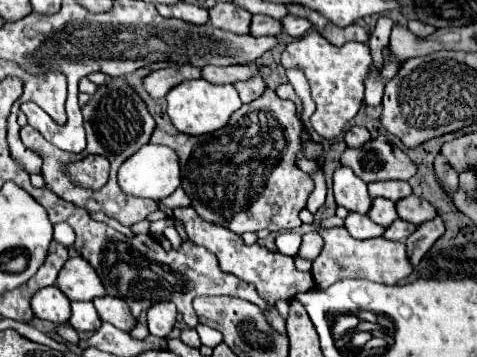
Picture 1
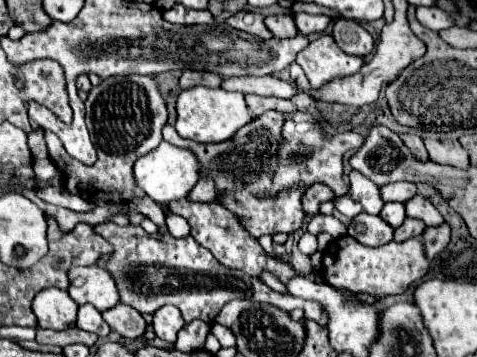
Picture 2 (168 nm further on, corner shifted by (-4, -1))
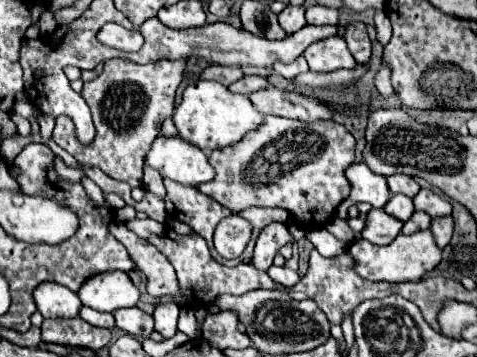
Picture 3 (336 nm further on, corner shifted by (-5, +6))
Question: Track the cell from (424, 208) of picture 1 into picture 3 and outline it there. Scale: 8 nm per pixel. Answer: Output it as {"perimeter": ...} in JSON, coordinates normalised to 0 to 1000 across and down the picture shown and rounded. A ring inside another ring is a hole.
{"perimeter":[[[878,532],[878,543],[866,555],[870,566],[870,588],[887,588],[895,594],[904,611],[916,611],[916,605],[937,605],[945,599],[945,566],[920,555],[916,543],[908,543],[904,532]]]}

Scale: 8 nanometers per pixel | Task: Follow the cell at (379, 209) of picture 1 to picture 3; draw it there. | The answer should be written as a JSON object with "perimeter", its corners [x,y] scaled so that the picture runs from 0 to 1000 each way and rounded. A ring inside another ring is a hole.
{"perimeter":[[[828,543],[828,549],[820,549],[820,560],[811,566],[811,577],[803,588],[811,599],[820,599],[820,605],[845,616],[845,622],[853,622],[862,611],[862,599],[866,599],[866,560],[857,549]]]}

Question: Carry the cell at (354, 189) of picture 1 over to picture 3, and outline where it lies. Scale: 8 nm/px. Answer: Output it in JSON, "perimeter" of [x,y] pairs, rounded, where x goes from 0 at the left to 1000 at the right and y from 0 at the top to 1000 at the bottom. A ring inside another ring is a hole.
{"perimeter":[[[761,454],[736,459],[723,476],[723,493],[736,515],[736,549],[706,580],[706,608],[730,611],[730,583],[753,571],[753,566],[774,566],[782,583],[803,583],[816,566],[820,538],[811,532],[811,504],[803,493],[778,482]]]}

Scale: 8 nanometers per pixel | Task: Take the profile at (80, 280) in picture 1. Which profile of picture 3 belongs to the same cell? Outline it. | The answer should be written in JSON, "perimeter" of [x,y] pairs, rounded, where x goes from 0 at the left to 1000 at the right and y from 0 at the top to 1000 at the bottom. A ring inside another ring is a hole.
{"perimeter":[[[216,762],[212,773],[195,773],[161,824],[174,857],[212,874],[241,874],[245,863],[283,857],[291,840],[291,812],[262,762]]]}

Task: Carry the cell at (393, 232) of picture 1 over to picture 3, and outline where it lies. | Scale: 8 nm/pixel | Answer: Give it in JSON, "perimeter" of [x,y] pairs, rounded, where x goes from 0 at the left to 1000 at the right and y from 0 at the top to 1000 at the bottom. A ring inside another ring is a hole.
{"perimeter":[[[870,594],[845,633],[845,655],[866,655],[878,644],[895,644],[904,633],[904,605],[891,594]]]}

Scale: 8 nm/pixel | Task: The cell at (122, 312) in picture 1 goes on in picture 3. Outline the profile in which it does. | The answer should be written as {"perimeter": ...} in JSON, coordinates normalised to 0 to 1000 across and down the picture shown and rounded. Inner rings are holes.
{"perimeter":[[[249,863],[237,874],[241,896],[245,896],[245,919],[254,919],[258,930],[275,936],[275,941],[300,941],[308,947],[325,919],[321,919],[321,891],[300,874],[296,863]]]}

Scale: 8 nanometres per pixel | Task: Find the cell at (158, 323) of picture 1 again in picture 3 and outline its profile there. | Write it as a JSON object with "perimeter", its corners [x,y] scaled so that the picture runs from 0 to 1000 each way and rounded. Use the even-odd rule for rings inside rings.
{"perimeter":[[[342,846],[325,863],[321,891],[325,891],[325,924],[342,947],[363,947],[371,930],[371,885],[375,885],[375,857],[363,846]]]}

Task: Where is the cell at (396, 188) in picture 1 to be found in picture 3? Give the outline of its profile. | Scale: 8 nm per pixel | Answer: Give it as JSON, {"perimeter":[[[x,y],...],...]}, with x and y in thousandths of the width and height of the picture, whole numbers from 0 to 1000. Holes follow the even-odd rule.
{"perimeter":[[[824,487],[811,499],[811,510],[820,527],[820,543],[849,543],[866,555],[878,538],[878,515],[862,493],[849,493],[849,487]]]}

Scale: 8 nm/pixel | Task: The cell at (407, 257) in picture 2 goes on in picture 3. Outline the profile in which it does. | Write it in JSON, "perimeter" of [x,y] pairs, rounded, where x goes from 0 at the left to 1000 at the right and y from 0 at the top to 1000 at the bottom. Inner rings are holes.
{"perimeter":[[[904,644],[870,650],[866,661],[836,655],[816,689],[786,689],[769,672],[753,672],[732,689],[732,711],[744,723],[748,768],[778,790],[874,790],[925,734],[925,695],[912,683]]]}

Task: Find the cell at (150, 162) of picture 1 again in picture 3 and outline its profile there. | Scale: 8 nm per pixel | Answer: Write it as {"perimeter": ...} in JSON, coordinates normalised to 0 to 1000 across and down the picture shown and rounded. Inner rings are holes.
{"perimeter":[[[329,381],[304,437],[304,454],[333,476],[338,493],[388,521],[417,521],[451,499],[451,476],[438,459],[434,431],[379,381]]]}

